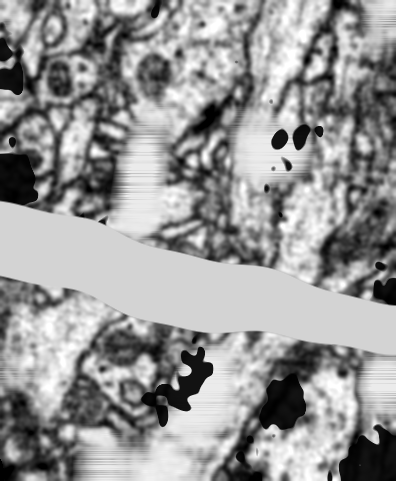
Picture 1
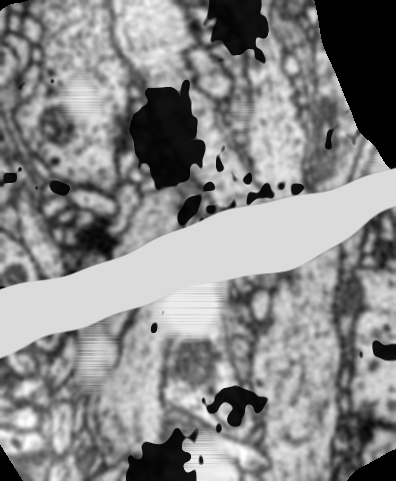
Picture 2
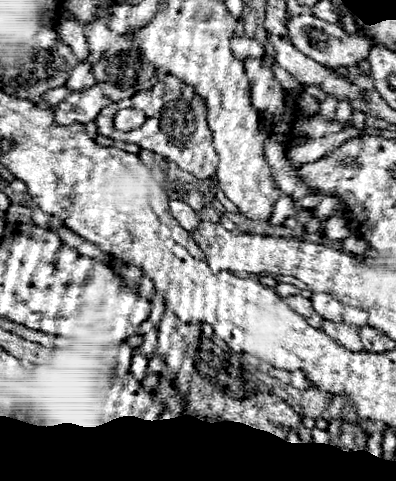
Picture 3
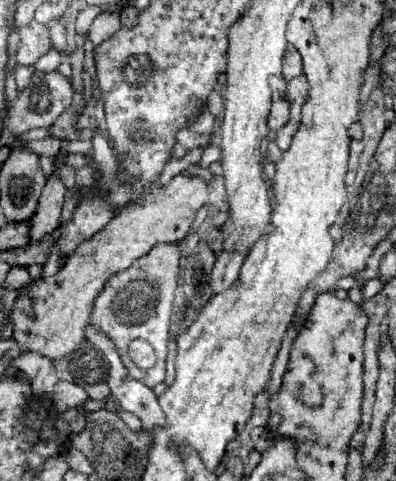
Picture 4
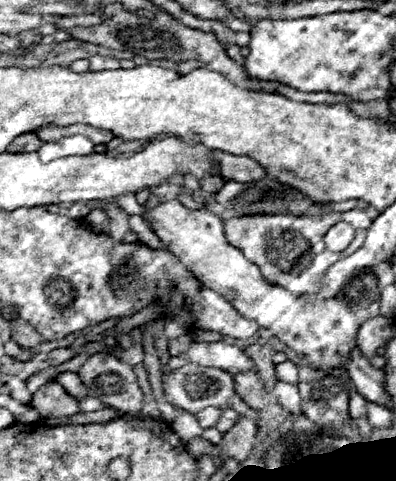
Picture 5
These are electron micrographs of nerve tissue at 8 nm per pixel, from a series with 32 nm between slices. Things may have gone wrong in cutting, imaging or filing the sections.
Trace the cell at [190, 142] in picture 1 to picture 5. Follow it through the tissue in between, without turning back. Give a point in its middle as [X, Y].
[119, 222]

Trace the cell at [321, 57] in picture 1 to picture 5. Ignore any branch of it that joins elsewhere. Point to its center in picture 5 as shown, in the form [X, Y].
[26, 141]

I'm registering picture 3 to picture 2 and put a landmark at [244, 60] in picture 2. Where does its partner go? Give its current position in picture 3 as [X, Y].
[334, 340]

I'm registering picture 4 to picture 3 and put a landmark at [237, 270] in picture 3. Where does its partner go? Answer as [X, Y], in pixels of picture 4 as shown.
[266, 202]

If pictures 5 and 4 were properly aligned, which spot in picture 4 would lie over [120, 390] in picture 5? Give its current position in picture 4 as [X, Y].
[31, 111]

